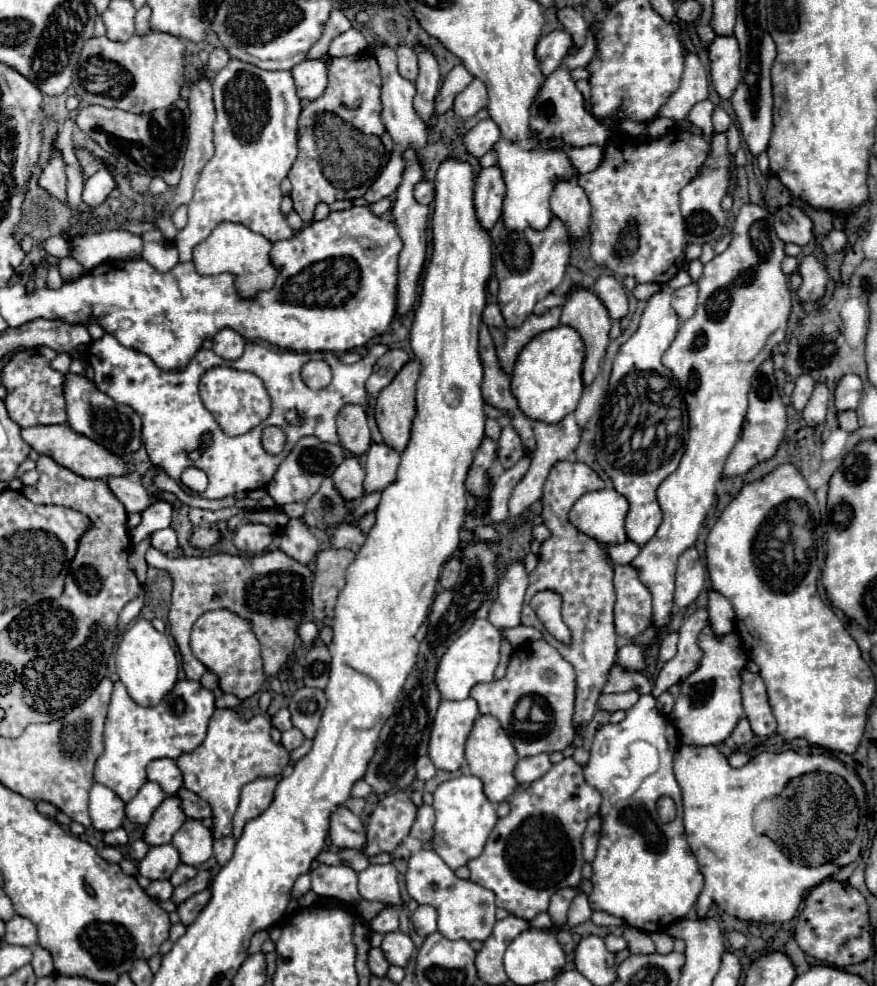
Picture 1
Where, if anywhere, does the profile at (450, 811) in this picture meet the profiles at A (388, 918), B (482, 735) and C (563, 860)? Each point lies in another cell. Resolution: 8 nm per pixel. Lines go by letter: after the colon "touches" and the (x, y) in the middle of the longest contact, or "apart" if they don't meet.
A: apart
B: touches (484, 790)
C: touches (484, 844)

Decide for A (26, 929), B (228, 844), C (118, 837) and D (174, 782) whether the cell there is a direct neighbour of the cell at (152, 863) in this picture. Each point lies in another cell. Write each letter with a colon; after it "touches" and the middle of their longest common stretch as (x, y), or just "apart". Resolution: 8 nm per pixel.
A: apart
B: apart
C: apart
D: apart

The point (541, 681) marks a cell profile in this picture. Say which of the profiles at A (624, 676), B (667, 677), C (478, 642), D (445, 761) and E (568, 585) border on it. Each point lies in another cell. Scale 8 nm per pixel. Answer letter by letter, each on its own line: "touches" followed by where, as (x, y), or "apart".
A: apart
B: apart
C: touches (480, 683)
D: touches (476, 703)
E: touches (575, 674)

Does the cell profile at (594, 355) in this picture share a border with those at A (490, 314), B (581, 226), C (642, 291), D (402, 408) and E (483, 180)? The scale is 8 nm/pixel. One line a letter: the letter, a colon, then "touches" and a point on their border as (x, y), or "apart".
A: touches (559, 315)
B: apart
C: apart
D: apart
E: apart

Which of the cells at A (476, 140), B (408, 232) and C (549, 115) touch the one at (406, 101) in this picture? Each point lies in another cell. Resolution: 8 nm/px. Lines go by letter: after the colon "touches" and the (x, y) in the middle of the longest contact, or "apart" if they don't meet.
A: apart
B: touches (410, 147)
C: apart

